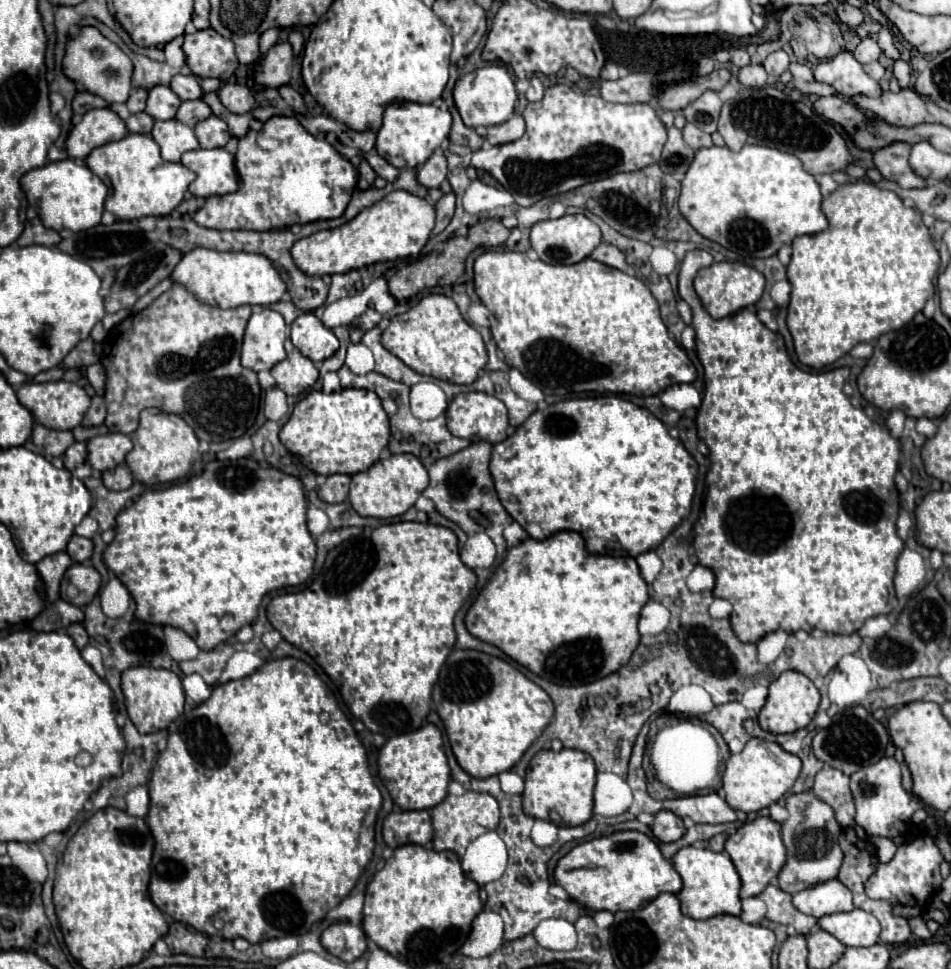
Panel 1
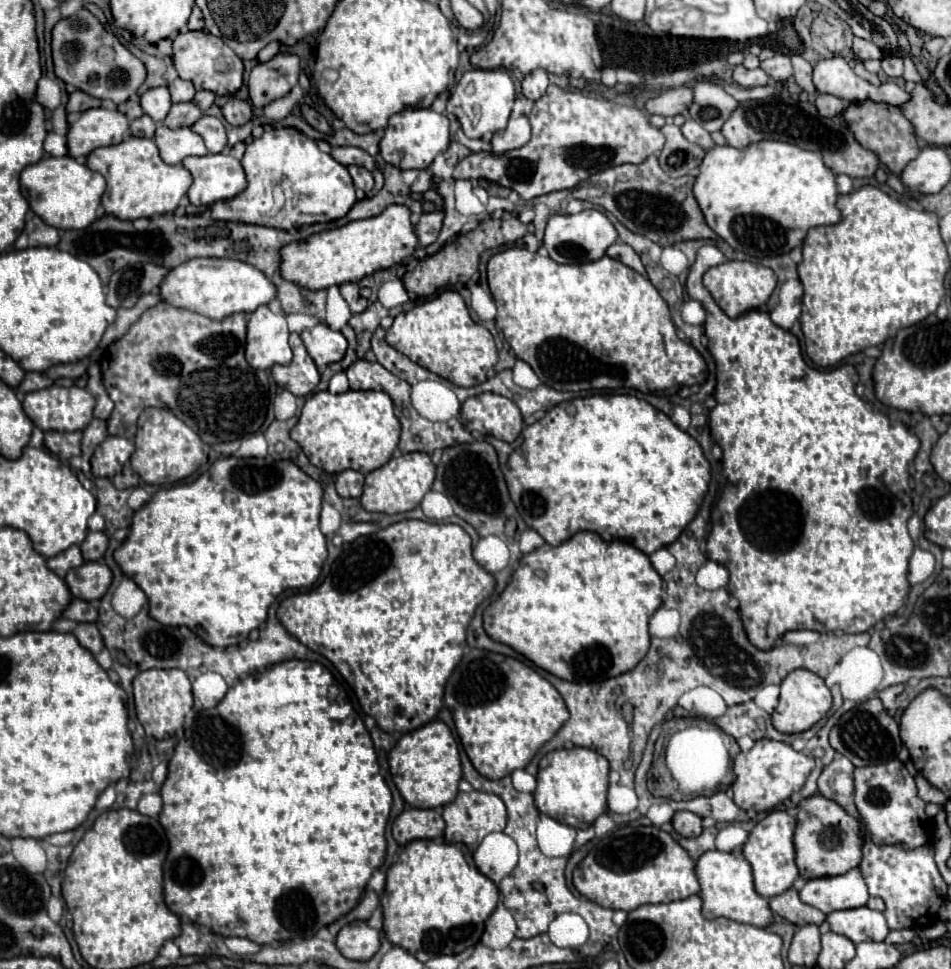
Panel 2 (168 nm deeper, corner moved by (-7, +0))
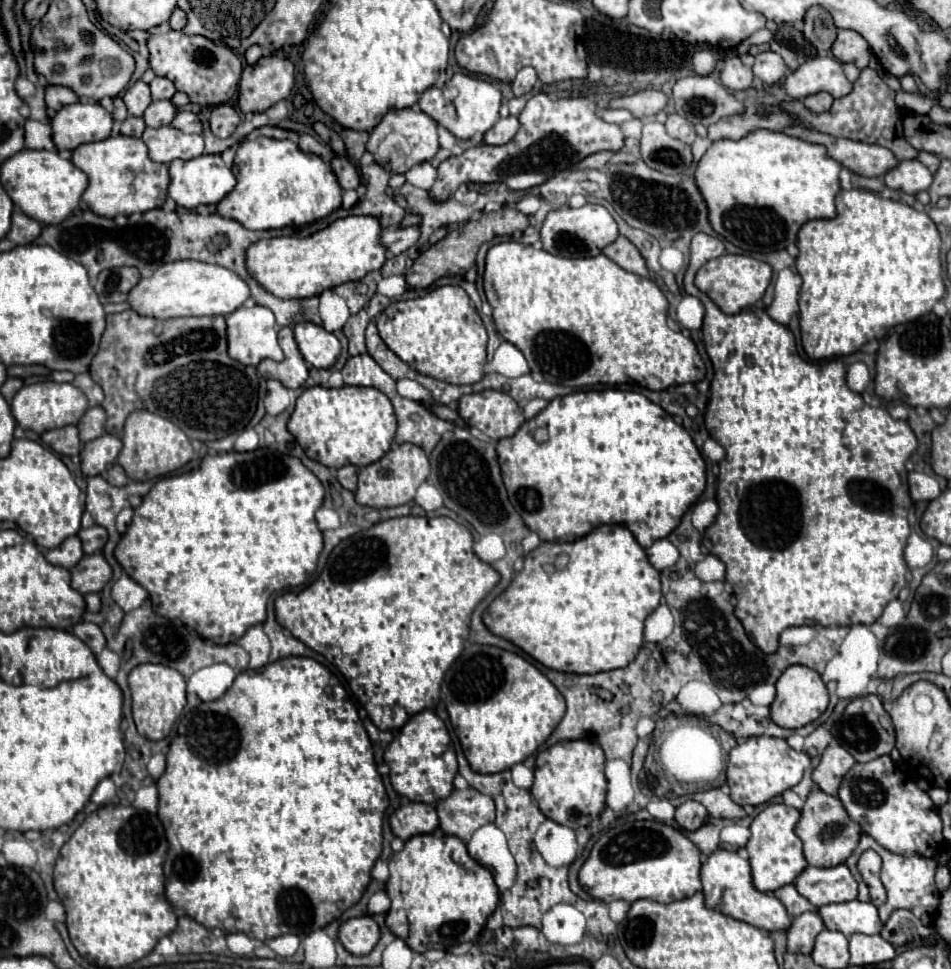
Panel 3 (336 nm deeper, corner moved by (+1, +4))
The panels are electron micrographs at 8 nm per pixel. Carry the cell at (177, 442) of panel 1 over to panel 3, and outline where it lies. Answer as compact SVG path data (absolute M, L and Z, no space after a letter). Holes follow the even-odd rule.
M147 409L133 411L125 421L125 435L123 435L123 449L119 453L119 465L125 469L125 473L135 481L147 481L155 477L163 477L185 463L189 463L193 457L191 439L165 417L159 417L155 413L149 413Z

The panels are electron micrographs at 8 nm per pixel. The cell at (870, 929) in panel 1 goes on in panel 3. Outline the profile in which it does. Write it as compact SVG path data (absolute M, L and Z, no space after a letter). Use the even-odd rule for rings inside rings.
M847 901L823 905L819 907L819 915L827 929L841 931L845 937L851 937L855 933L877 935L881 931L881 921L873 903Z

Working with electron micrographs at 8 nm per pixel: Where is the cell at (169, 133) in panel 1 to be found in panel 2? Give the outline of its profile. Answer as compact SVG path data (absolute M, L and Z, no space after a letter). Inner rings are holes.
M161 125L157 127L153 139L159 147L161 159L169 165L179 165L189 155L201 157L209 153L203 139L197 133L193 133L189 127L167 129L165 125Z

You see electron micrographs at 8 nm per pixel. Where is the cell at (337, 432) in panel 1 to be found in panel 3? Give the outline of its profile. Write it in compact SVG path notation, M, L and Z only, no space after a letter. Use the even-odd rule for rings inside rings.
M309 387L295 405L295 411L287 423L289 433L297 439L309 459L323 463L325 467L343 467L347 463L365 467L383 457L395 437L395 413L393 405L379 389L373 387Z

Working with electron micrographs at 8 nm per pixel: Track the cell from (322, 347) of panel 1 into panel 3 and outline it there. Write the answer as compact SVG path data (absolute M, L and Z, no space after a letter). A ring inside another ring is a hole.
M301 321L295 325L295 341L303 359L311 367L329 369L341 353L341 343L333 333L327 333L321 325Z

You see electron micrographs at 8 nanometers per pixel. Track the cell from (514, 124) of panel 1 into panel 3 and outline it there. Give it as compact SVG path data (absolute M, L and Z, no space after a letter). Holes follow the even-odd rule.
M509 115L505 119L499 119L487 133L485 133L485 143L487 145L505 145L515 137L519 131L519 119L515 115Z

